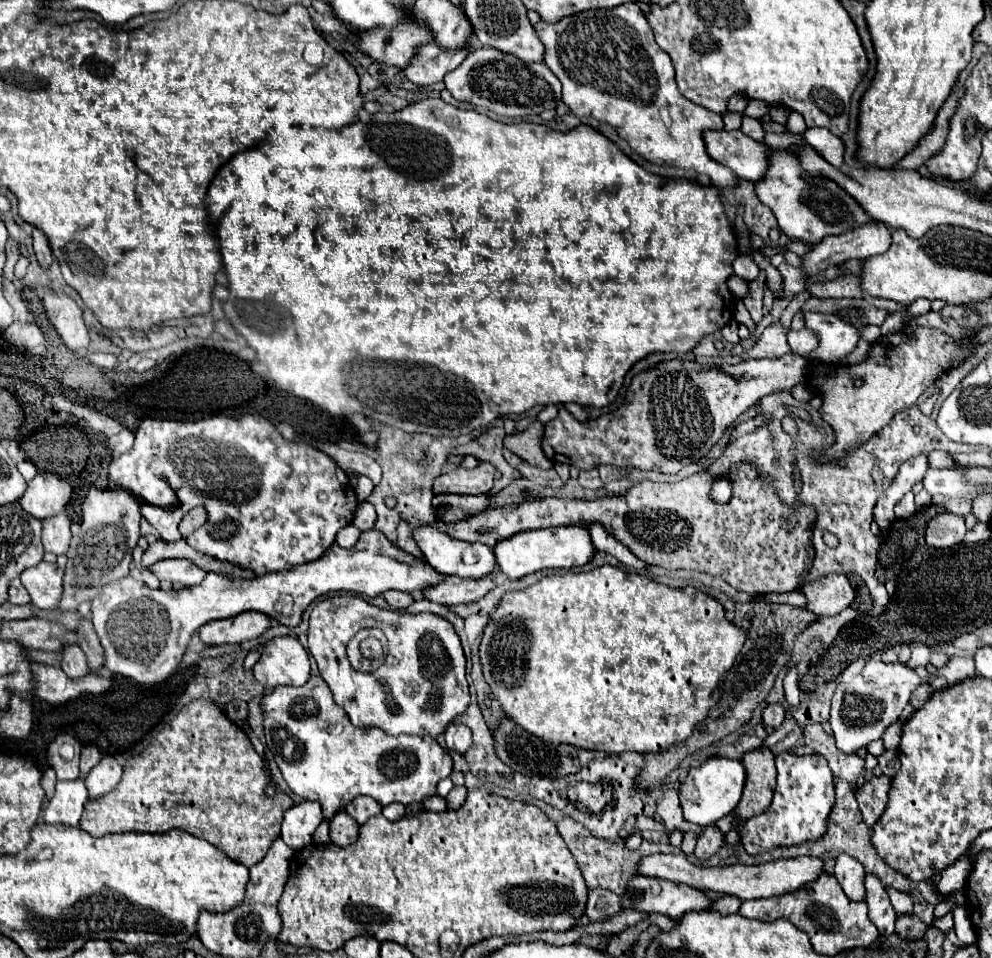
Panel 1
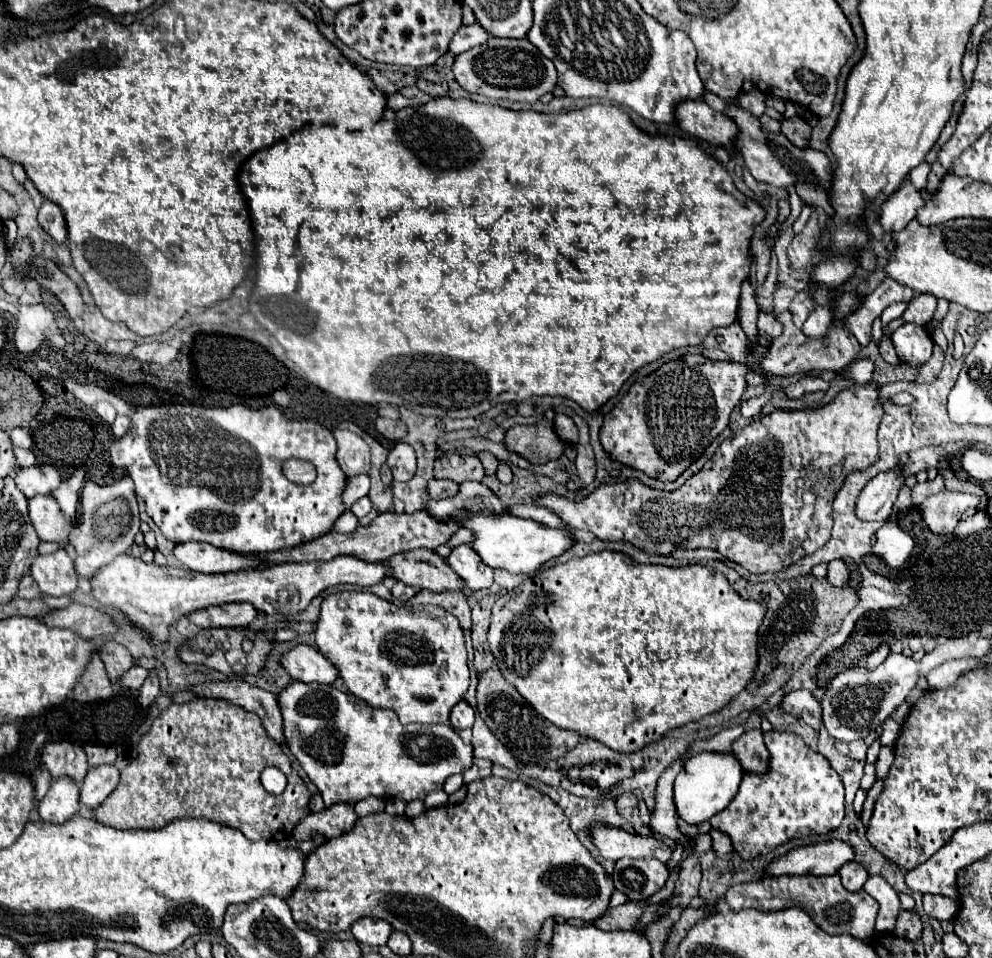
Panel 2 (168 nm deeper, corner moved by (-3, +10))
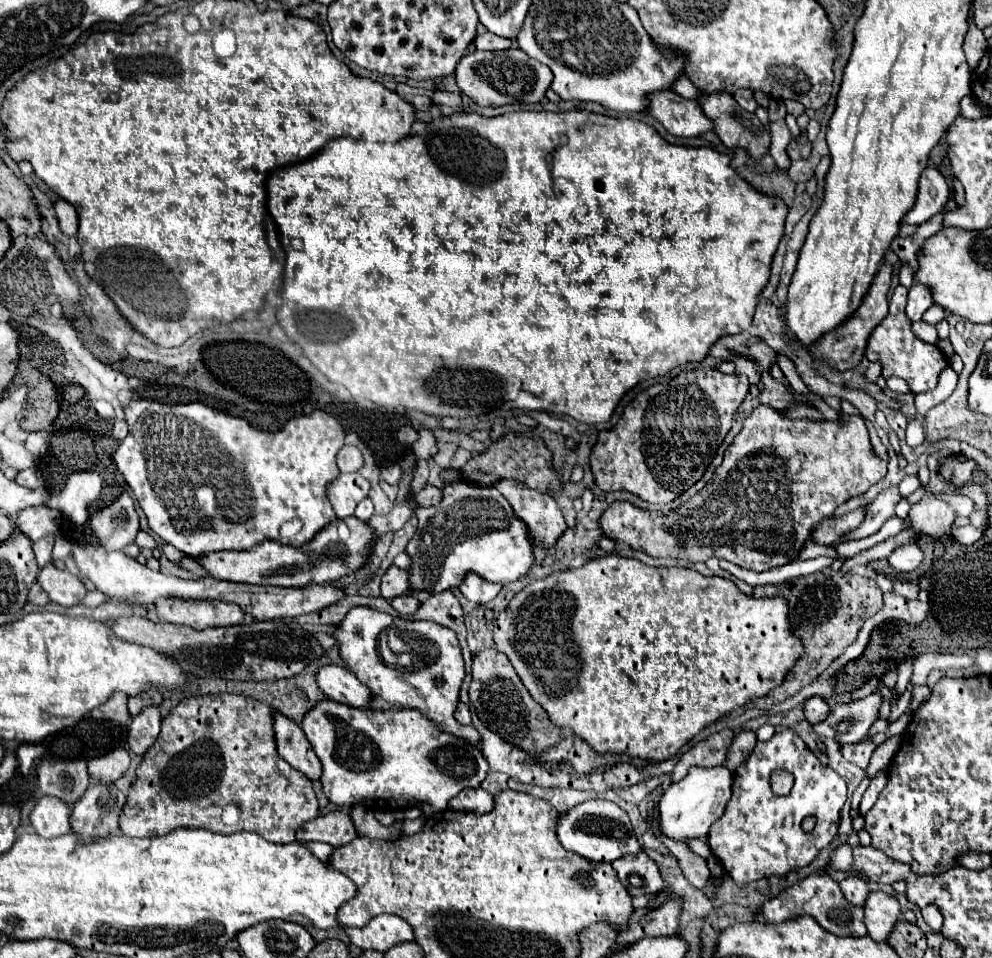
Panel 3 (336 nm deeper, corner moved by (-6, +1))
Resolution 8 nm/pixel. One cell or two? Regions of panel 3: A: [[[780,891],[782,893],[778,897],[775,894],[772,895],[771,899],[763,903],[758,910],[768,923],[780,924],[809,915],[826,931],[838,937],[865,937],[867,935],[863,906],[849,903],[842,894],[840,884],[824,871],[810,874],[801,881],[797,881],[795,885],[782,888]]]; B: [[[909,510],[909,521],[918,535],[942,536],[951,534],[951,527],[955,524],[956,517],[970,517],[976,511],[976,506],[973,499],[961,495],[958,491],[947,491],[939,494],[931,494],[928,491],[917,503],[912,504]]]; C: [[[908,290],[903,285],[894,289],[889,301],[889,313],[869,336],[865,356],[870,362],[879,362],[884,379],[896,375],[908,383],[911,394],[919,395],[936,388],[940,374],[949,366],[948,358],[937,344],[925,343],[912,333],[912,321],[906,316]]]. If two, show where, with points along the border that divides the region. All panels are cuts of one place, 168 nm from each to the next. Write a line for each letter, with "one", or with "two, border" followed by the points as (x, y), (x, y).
A: one
B: one
C: one

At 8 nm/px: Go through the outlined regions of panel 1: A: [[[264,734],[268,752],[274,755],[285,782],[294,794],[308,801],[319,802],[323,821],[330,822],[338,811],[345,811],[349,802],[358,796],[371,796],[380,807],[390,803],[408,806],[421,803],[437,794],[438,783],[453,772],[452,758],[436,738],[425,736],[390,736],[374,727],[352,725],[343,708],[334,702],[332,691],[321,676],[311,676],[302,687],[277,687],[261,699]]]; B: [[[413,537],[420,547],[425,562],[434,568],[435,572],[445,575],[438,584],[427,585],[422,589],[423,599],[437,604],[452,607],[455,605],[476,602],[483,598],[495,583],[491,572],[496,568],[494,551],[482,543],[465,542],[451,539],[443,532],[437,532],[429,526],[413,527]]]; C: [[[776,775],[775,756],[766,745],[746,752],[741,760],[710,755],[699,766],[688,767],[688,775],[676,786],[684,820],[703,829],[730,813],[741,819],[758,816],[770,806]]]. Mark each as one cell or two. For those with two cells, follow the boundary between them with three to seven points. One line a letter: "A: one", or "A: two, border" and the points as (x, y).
A: one
B: two, border (490, 575), (488, 574), (479, 579), (460, 578), (454, 575), (447, 575), (445, 577)
C: two, border (741, 760), (745, 777), (740, 798), (734, 809), (735, 813)

